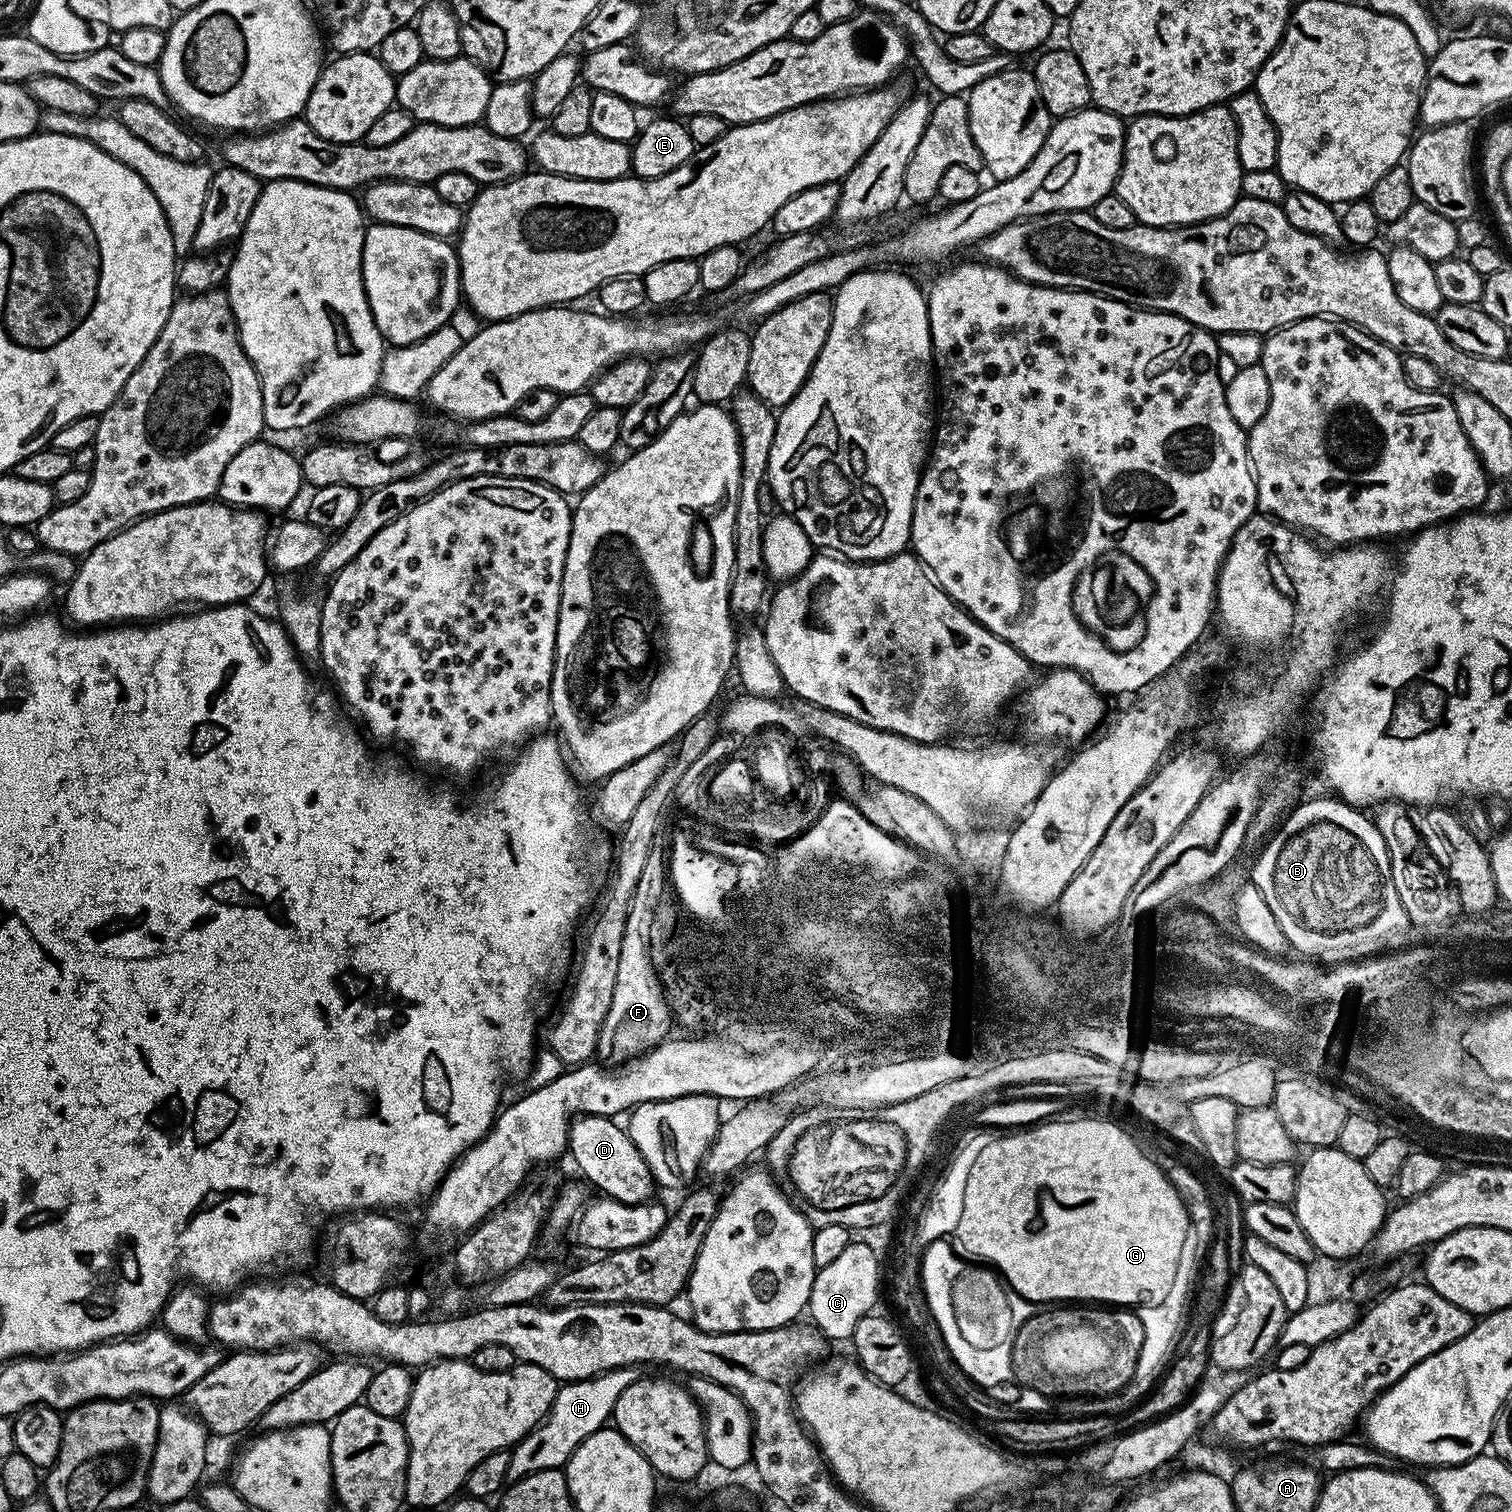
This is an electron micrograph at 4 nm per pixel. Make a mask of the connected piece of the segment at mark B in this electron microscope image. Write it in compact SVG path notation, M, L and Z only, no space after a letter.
M1339 798L1332 800L1308 800L1305 799L1295 810L1284 817L1280 827L1274 832L1267 846L1258 852L1256 861L1252 864L1251 883L1256 885L1257 890L1266 898L1266 906L1278 918L1278 926L1282 926L1282 934L1286 934L1289 945L1293 949L1297 948L1299 955L1304 958L1311 958L1325 966L1335 966L1344 961L1363 961L1365 958L1376 958L1381 953L1390 953L1393 950L1405 948L1410 944L1414 925L1412 919L1408 917L1408 912L1402 906L1402 898L1398 898L1398 890L1394 886L1392 877L1392 863L1386 842L1378 830L1375 819L1371 815L1365 814L1361 809L1345 804Z

